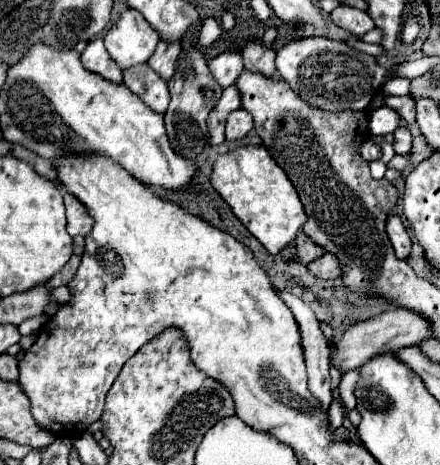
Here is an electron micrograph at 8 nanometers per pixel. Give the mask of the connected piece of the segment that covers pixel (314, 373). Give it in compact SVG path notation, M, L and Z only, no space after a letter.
M282 291L280 297L292 311L300 329L304 361L306 361L306 371L308 371L308 389L320 401L320 409L328 411L332 403L332 389L330 389L330 375L328 375L328 369L330 369L328 341L324 339L320 331L320 323L314 317L314 311L302 299L286 291Z

